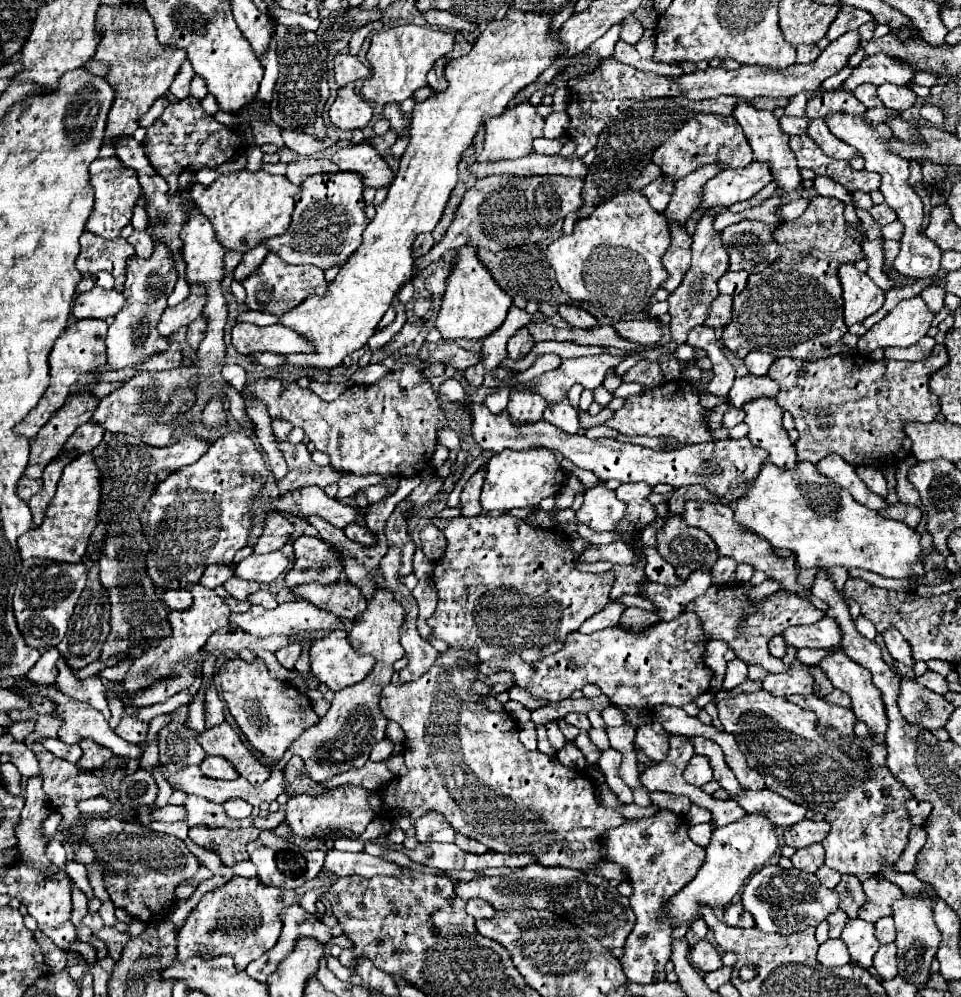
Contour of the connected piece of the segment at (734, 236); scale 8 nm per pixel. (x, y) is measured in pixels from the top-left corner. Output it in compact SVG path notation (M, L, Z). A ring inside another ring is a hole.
M740 221L722 231L722 241L728 245L730 269L762 273L768 265L780 259L778 243L772 239L772 225L758 221Z

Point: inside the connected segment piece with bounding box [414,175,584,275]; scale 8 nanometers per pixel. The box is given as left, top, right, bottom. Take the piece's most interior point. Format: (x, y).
(498, 212)

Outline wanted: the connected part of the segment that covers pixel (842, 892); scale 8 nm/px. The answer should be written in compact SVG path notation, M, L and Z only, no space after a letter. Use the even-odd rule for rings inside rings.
M844 875L842 881L836 885L836 893L840 895L840 909L848 917L858 917L860 905L864 905L864 891L858 877Z

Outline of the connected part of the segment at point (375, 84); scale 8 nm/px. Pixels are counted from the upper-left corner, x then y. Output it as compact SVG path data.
M400 25L386 31L376 31L372 35L370 49L366 53L366 59L370 61L372 67L372 75L364 79L364 85L360 89L362 97L376 105L402 103L404 99L412 97L416 89L426 87L428 71L440 57L452 51L452 47L454 47L454 33L432 27Z

